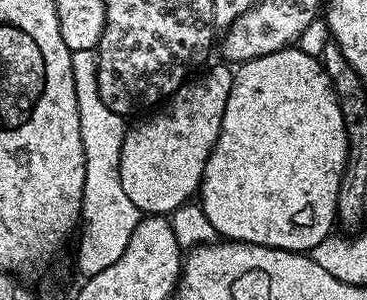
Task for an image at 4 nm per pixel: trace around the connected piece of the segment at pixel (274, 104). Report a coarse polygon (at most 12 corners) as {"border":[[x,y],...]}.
{"border":[[298,46],[238,64],[197,202],[216,236],[310,253],[345,121]]}

